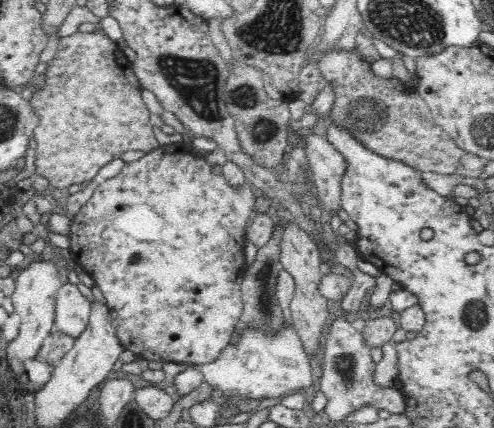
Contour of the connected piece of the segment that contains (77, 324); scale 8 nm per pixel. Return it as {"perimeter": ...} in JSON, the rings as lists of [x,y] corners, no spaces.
{"perimeter":[[[75,284],[61,285],[56,296],[54,324],[63,333],[76,336],[85,328],[90,313],[90,303]]]}

